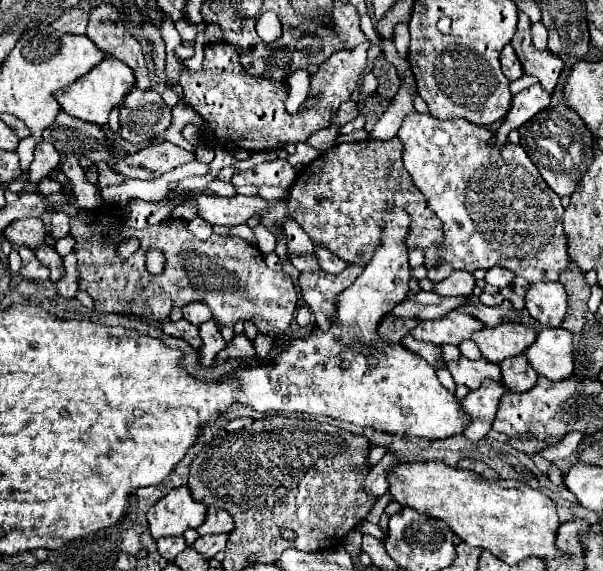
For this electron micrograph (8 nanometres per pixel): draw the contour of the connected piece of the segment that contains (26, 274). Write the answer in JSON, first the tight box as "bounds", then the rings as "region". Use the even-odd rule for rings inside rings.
{"bounds":[18,246,48,280],"region":[[[22,246],[18,252],[20,252],[20,256],[22,256],[22,268],[20,268],[22,278],[26,278],[26,280],[48,280],[48,270],[46,270],[46,266],[42,266],[42,264],[38,262],[36,254],[34,254],[30,248]]]}

